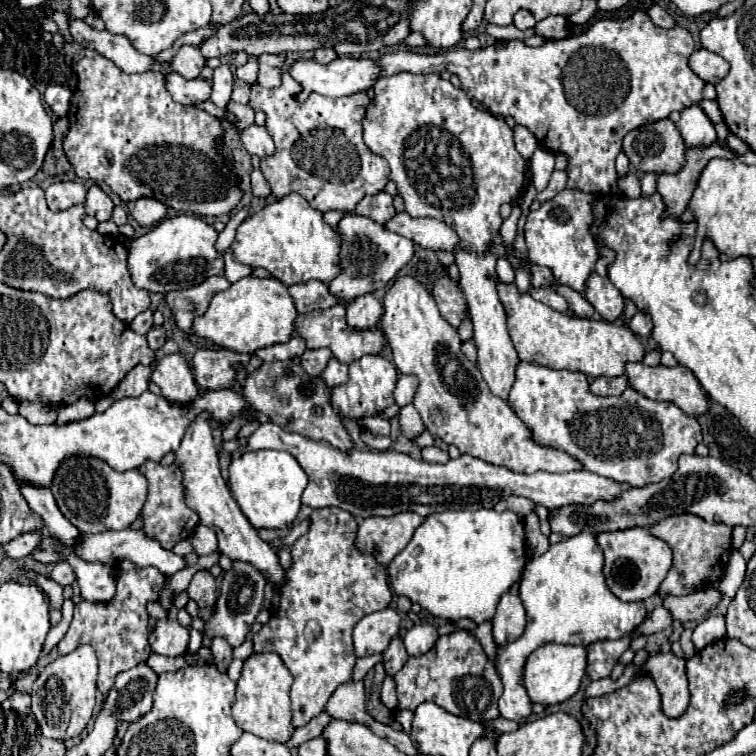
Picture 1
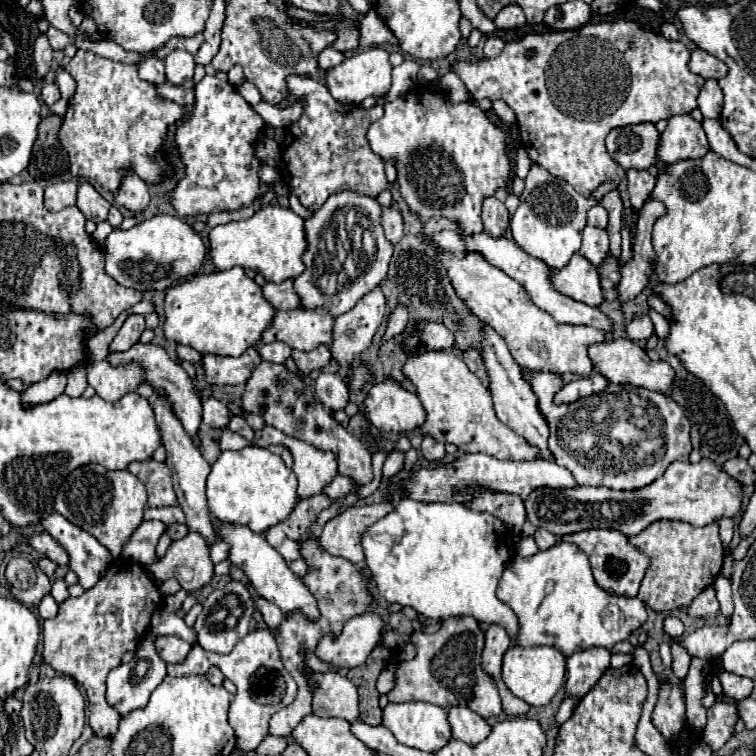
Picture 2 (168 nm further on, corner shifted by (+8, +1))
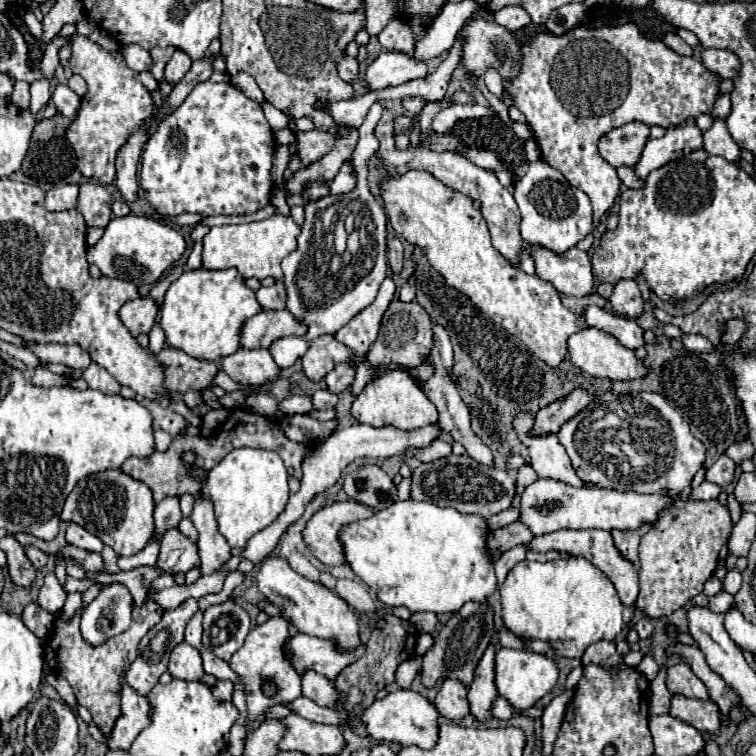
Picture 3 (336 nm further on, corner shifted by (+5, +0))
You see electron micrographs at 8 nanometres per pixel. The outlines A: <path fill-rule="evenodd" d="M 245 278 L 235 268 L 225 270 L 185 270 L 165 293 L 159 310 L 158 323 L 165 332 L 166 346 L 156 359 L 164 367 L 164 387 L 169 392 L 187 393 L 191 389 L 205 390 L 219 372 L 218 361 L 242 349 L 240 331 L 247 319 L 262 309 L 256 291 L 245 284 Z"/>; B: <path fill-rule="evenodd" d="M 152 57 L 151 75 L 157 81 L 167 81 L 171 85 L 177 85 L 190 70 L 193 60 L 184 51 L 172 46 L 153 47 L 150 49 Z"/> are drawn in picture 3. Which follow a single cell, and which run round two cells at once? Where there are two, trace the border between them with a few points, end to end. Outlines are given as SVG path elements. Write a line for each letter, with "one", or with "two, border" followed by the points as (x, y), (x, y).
A: two, border (167, 345), (184, 350), (196, 358), (213, 360), (216, 363)
B: two, border (176, 50), (164, 65), (164, 80)

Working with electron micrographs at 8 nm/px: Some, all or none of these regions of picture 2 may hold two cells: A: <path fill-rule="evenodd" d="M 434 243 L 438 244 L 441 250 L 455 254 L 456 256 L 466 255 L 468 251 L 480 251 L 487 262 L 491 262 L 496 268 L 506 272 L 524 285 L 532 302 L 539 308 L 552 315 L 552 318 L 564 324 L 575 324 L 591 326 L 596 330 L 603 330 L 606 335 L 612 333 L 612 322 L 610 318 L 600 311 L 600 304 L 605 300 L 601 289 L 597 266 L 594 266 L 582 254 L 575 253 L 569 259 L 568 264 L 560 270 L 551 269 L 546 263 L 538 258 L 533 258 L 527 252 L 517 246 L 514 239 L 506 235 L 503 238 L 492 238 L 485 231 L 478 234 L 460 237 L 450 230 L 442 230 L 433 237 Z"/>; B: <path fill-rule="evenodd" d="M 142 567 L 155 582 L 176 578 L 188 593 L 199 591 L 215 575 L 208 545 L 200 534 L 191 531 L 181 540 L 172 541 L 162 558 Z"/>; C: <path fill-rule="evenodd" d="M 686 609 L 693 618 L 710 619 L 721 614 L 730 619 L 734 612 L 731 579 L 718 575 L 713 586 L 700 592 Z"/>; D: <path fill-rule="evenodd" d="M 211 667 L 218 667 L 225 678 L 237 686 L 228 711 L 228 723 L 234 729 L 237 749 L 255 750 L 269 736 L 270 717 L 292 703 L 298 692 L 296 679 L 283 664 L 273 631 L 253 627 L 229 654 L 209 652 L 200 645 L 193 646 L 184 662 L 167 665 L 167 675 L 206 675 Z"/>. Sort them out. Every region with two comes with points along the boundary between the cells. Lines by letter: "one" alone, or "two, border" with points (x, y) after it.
A: two, border (550, 268), (549, 282), (558, 291), (577, 301), (583, 301), (597, 307)
B: one
C: two, border (713, 586), (720, 607), (720, 613)
D: one

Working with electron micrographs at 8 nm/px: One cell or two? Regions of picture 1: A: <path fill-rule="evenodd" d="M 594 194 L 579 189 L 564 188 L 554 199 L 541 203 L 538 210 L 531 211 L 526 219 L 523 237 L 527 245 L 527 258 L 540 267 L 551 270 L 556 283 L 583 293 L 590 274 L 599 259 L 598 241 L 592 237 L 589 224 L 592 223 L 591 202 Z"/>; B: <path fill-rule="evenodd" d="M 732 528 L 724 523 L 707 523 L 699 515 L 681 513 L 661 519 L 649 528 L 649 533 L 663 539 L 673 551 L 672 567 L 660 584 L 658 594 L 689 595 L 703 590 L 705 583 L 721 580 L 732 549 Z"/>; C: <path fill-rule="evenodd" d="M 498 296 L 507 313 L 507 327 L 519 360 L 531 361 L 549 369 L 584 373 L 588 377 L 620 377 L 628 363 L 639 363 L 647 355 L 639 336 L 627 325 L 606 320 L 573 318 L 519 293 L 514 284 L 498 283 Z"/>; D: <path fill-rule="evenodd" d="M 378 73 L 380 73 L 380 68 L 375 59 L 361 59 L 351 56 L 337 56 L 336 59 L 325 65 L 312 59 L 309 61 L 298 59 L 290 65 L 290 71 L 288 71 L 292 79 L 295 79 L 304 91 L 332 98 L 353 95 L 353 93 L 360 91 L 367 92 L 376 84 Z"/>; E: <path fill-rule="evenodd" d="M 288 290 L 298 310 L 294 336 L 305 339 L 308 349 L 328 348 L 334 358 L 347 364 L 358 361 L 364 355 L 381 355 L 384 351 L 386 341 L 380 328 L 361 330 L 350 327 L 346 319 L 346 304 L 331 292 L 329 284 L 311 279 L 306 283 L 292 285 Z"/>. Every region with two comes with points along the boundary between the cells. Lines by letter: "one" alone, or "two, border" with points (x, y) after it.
A: one
B: one
C: one
D: one
E: two, border (341, 302), (337, 302), (324, 310), (312, 310), (298, 314)

